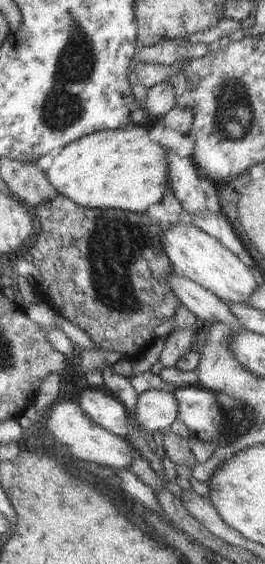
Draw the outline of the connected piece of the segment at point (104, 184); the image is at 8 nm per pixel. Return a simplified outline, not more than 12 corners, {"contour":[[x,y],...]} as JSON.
{"contour":[[148,125],[79,137],[45,171],[84,207],[145,213],[170,191]]}

